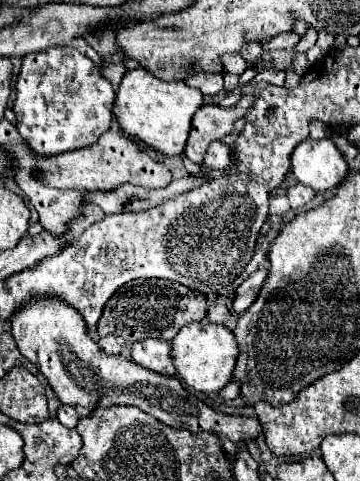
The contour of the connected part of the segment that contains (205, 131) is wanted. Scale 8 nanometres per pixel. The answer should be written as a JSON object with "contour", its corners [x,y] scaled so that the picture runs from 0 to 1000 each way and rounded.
{"contour":[[[675,202],[642,227],[614,227],[603,218],[564,218],[542,235],[519,306],[514,306],[514,326],[531,331],[536,339],[558,339],[581,297],[625,285],[647,268],[647,256],[686,235],[697,210],[703,202]]]}

